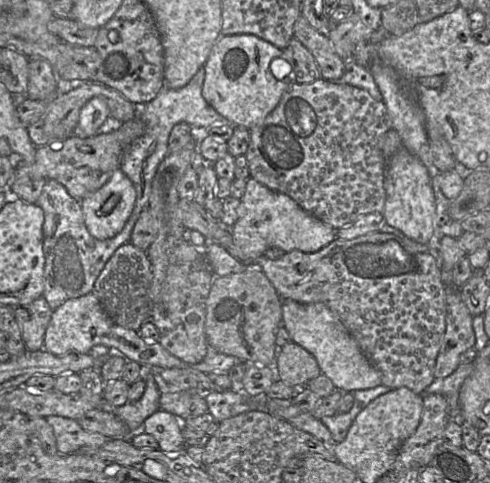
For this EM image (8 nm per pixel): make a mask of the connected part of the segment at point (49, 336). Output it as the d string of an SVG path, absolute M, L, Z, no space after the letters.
M92 291L86 295L66 300L53 310L44 334L43 349L54 355L90 354L95 345L106 345L112 351L133 360L143 367L161 366L163 368L189 368L190 365L172 355L159 342L143 339L139 330L132 330L114 323L103 310L98 297Z

